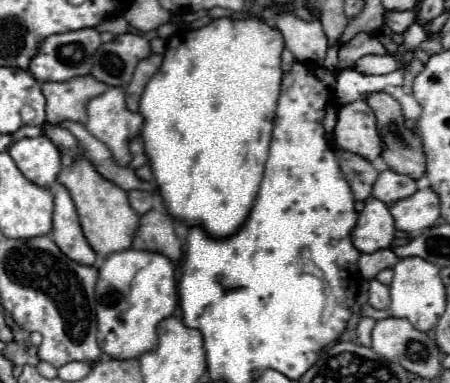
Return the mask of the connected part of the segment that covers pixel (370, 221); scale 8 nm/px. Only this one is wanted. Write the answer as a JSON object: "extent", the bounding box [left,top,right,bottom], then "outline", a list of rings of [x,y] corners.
{"extent":[352,201,394,253],"outline":[[[368,201],[362,213],[358,215],[358,223],[352,229],[352,245],[360,253],[374,253],[380,249],[388,249],[394,239],[394,221],[388,207],[382,201]]]}

